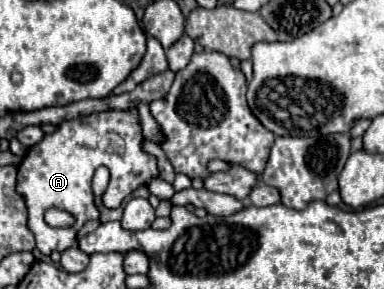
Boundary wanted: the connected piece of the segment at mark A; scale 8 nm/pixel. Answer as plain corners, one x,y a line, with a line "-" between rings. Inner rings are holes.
137,109
131,111
107,111
79,117
57,125
57,131
45,135
41,143
29,149
19,165
17,191
25,197
29,209
29,229
35,235
37,249
43,255
51,251
65,251
75,243
75,233
87,223
99,219
99,209
95,205
95,195
91,189
93,173
99,165
111,171
109,187
103,193
103,205
107,209
121,207
121,203
141,185
147,185
157,177
157,161
153,155
141,149
141,125
137,119
-
49,207
57,207
75,217
71,227
51,227
43,221
43,213

